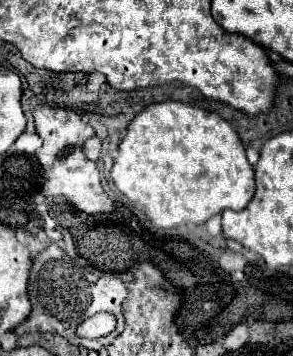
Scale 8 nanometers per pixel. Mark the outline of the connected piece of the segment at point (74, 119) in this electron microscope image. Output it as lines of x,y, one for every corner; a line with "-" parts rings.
40,105
34,109
34,123
38,135
44,141
44,145
36,153
46,181
46,185
42,185
42,195
66,197
78,211
84,211
88,215
110,213
114,205
100,185
98,167
82,153
82,145
86,143
86,139
94,135
94,129
88,123
84,123
80,115
76,115
74,111
62,107
48,107
48,105

